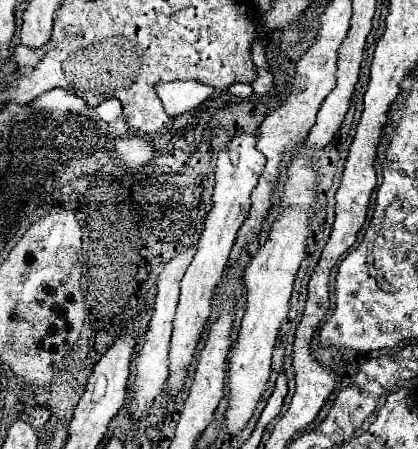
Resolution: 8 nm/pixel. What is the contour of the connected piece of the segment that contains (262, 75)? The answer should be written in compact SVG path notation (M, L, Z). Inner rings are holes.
M257 70L257 80L251 86L253 86L255 94L267 94L273 88L273 76L263 70Z

